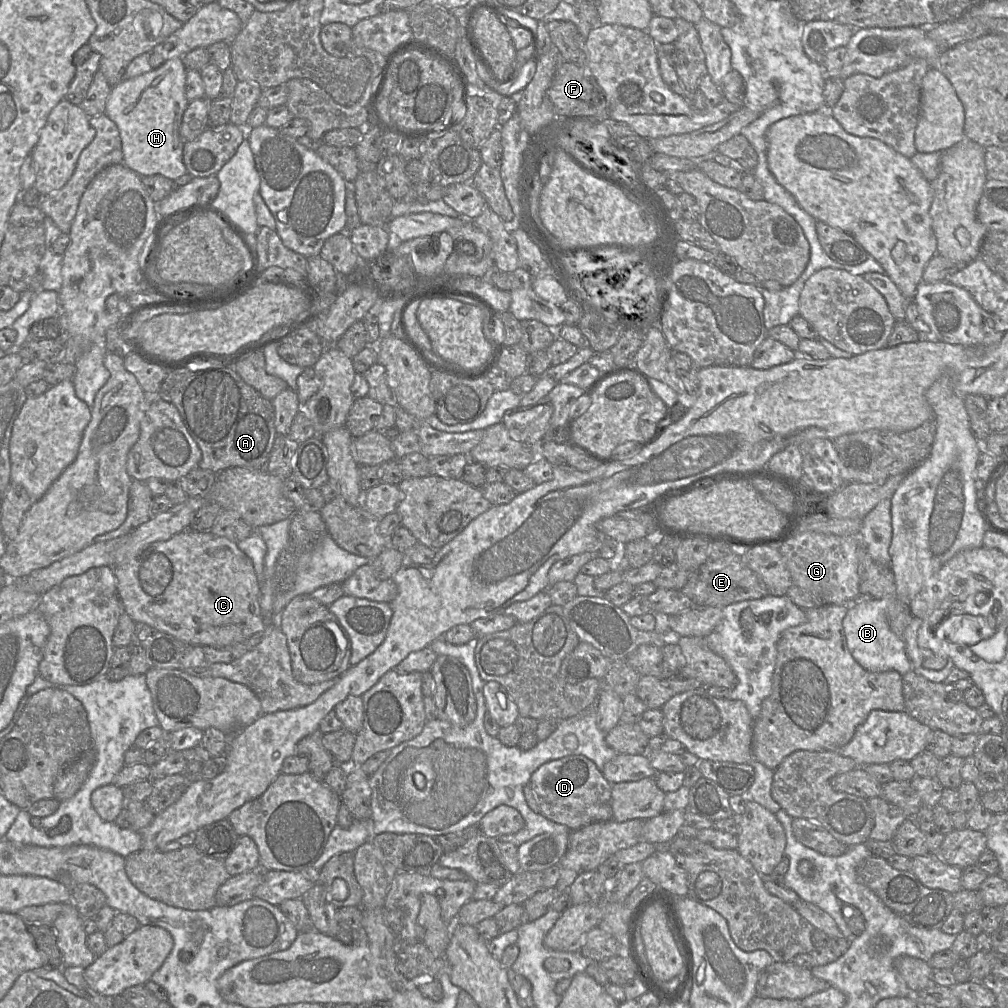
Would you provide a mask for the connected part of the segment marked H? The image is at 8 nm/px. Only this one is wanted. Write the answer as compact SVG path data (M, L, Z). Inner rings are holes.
M172 58L156 69L131 79L123 79L110 91L105 114L118 127L123 164L140 176L160 174L174 181L188 172L183 162L184 142L180 136L183 113L189 103L185 95L186 71L181 58Z

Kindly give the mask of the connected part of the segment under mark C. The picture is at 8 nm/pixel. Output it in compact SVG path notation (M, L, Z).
M192 529L184 530L168 540L157 541L142 550L133 560L115 566L117 593L121 600L123 611L135 622L143 622L157 631L165 632L190 645L224 647L242 642L253 634L265 631L267 623L264 620L260 608L260 588L257 575L251 559L242 552L236 543L225 538L214 535L211 531L198 532Z

